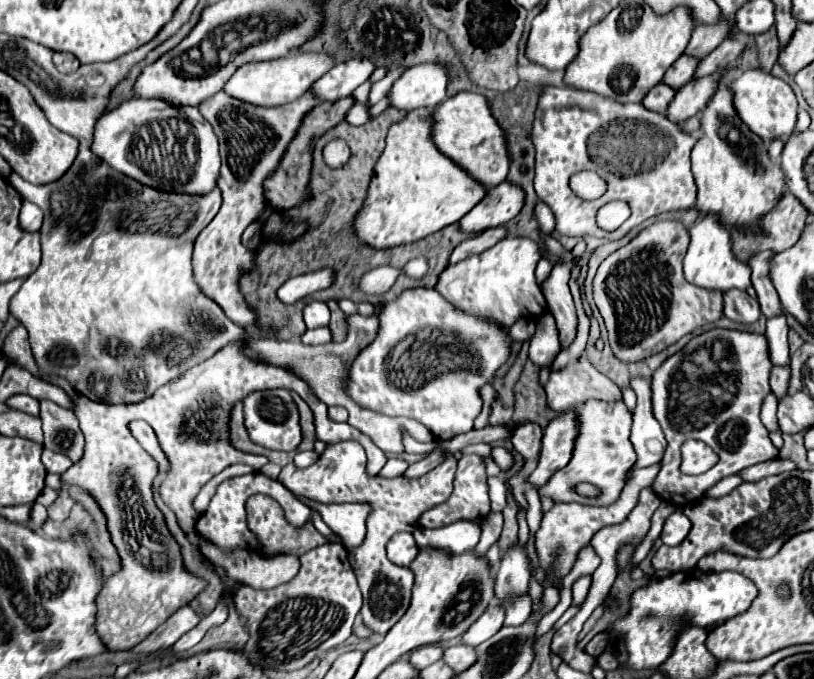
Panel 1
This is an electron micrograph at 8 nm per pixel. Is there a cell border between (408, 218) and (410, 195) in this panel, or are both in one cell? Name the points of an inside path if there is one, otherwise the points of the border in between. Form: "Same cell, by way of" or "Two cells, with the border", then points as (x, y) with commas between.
Same cell, by way of (409, 207)

